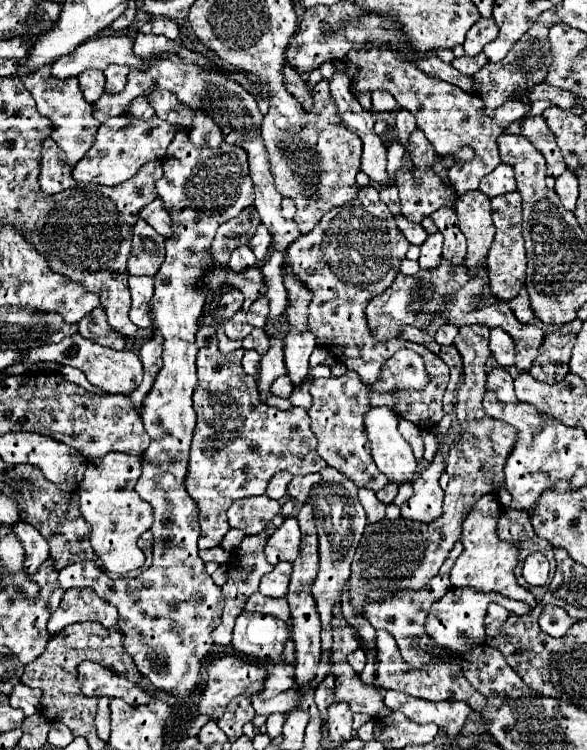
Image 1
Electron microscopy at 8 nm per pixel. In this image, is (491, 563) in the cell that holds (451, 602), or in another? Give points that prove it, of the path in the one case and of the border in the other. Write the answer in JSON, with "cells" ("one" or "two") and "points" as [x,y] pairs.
{"cells":"two","points":[[451,588],[471,587],[474,591],[496,592],[510,599],[525,601],[528,605],[531,605],[531,608]]}

